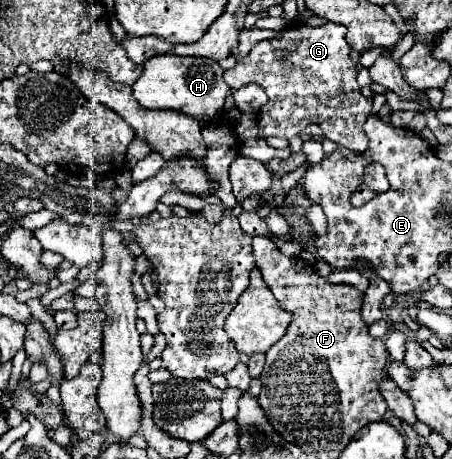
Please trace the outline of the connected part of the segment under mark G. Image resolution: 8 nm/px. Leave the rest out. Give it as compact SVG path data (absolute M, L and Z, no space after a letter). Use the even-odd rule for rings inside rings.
M325 22L323 26L317 28L293 24L281 36L253 46L249 58L239 60L235 68L225 70L223 78L231 88L241 88L249 82L261 84L265 88L269 102L259 110L261 136L279 136L289 140L297 136L307 124L315 122L323 128L325 136L335 144L353 148L357 152L365 150L367 142L363 124L371 114L371 98L365 98L361 94L361 88L355 80L357 68L355 62L349 58L351 48L345 42L345 32L347 32L345 26L333 22ZM283 56L287 56L285 66L279 64ZM331 96L347 96L347 98L331 98Z

